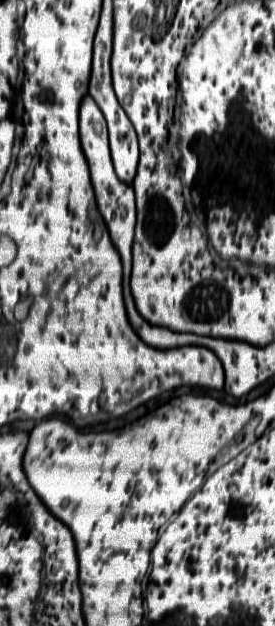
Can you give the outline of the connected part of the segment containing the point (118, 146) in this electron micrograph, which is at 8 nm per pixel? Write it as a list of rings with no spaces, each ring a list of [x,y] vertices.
[[[90,86],[88,94],[96,100],[98,108],[102,110],[108,122],[110,134],[110,150],[112,162],[118,178],[126,184],[132,184],[138,166],[138,140],[128,116],[124,114],[122,106],[116,100],[112,86]]]

